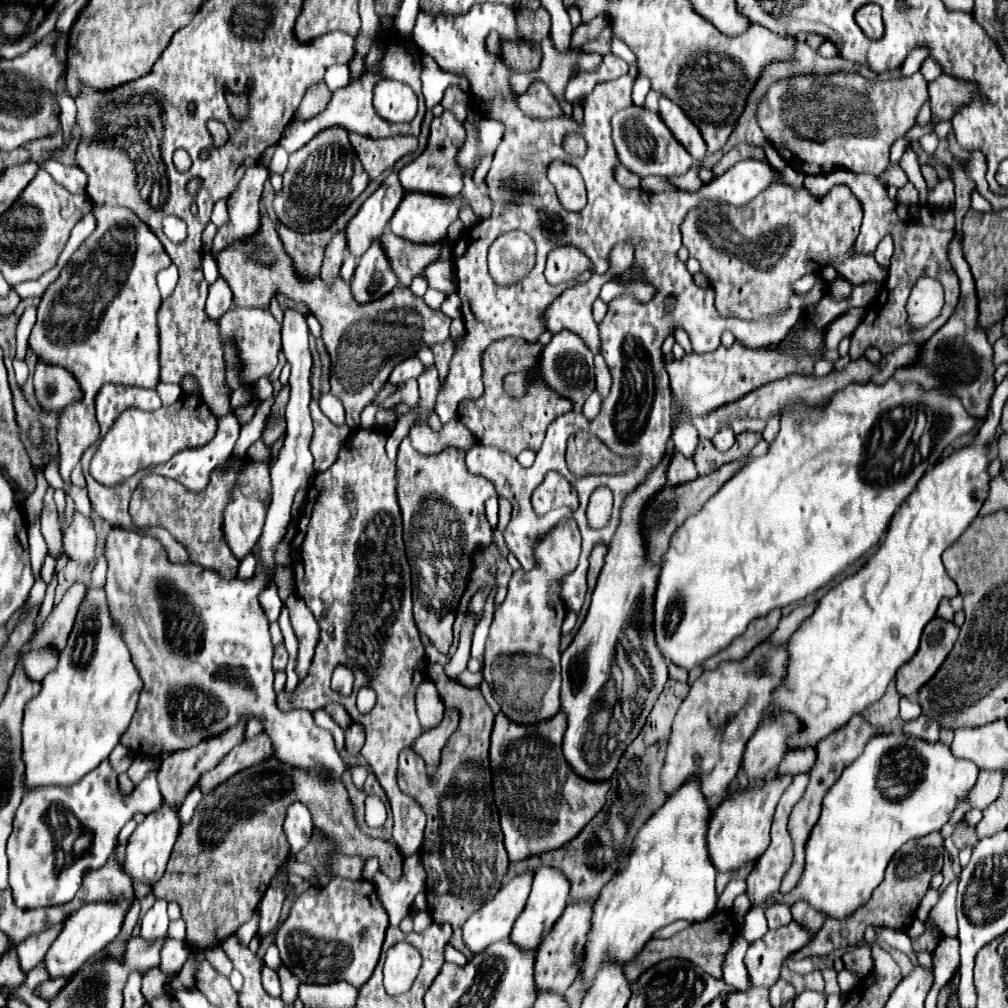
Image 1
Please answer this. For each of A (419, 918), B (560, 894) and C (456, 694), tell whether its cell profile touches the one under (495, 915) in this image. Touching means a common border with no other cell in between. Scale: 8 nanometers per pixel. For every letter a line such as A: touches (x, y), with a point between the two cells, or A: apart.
A: apart
B: touches (524, 905)
C: touches (470, 915)

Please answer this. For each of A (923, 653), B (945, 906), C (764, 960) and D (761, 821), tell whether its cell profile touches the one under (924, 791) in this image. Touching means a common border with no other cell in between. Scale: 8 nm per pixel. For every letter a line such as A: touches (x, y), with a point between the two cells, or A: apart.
A: apart
B: apart
C: touches (759, 937)
D: apart

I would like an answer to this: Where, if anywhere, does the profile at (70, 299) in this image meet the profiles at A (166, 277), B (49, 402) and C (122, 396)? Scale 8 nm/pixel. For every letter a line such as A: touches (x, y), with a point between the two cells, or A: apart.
A: touches (156, 281)
B: touches (73, 377)
C: touches (113, 383)

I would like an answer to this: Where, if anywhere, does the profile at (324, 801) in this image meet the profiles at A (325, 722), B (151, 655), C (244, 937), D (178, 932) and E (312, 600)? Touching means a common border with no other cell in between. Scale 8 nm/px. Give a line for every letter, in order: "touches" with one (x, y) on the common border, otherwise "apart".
A: apart
B: touches (303, 769)
C: touches (245, 922)
D: touches (186, 927)
E: touches (398, 848)

